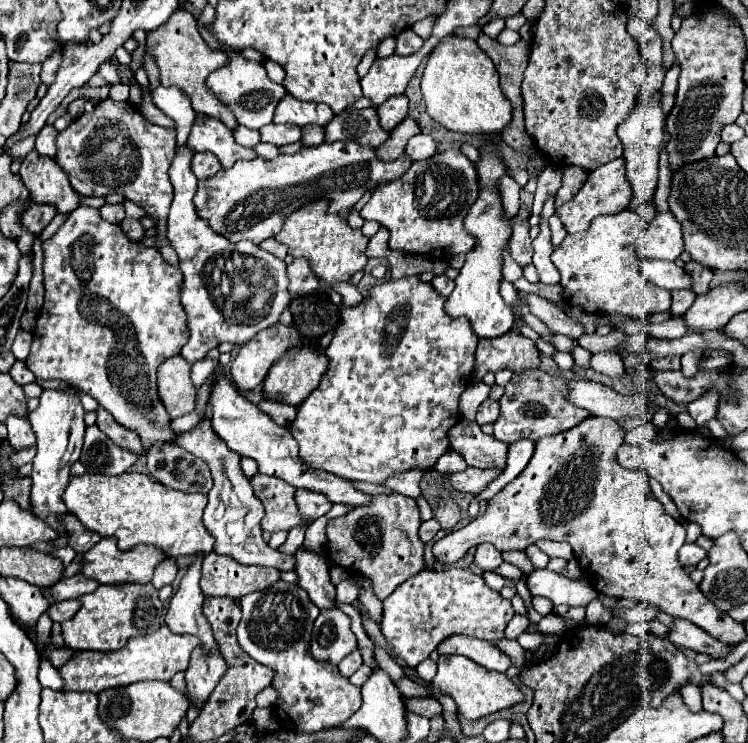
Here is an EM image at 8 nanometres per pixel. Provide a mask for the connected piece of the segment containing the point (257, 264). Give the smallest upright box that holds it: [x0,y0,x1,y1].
[167,146,291,364]

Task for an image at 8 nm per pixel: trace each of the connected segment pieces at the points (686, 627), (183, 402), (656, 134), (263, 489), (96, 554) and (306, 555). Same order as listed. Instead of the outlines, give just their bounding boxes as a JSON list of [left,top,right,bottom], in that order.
[[665,618,731,658],[157,356,197,418],[617,96,665,210],[249,474,303,532],[81,538,165,584],[295,546,335,608]]

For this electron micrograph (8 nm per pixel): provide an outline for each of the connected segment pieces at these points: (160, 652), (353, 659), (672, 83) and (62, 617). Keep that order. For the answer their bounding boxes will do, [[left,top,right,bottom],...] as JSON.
[[59,624,199,694],[339,650,363,678],[661,64,679,96],[47,600,79,624]]

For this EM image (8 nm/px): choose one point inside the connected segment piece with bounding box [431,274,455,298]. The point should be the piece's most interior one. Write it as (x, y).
(442, 284)

